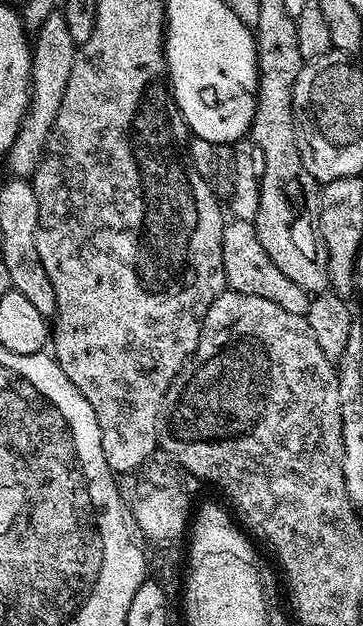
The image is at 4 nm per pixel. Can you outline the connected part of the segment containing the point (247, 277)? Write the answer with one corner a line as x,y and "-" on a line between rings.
228,220
223,226
223,266
227,289
245,295
257,295
261,299
269,299
269,303
277,303
277,307
285,307
285,311
293,311
293,315
306,317
310,311
312,294
306,293
289,275
273,263
269,251
261,243
255,226
250,221

